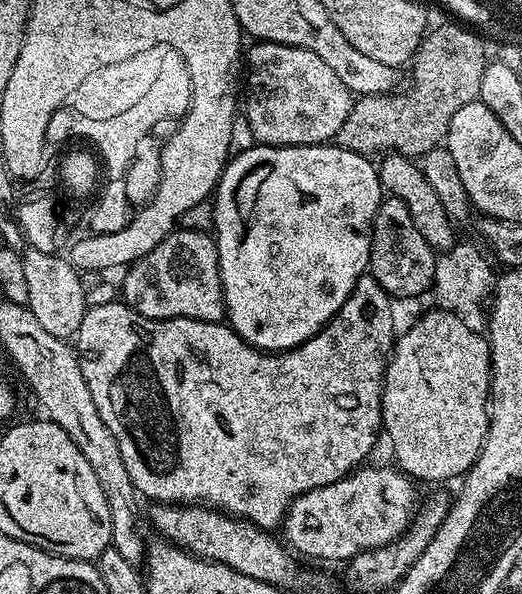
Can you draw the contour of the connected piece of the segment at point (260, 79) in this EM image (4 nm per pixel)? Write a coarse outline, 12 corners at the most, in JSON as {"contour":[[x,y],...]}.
{"contour":[[258,41],[243,115],[256,143],[330,143],[355,98],[312,50]]}

